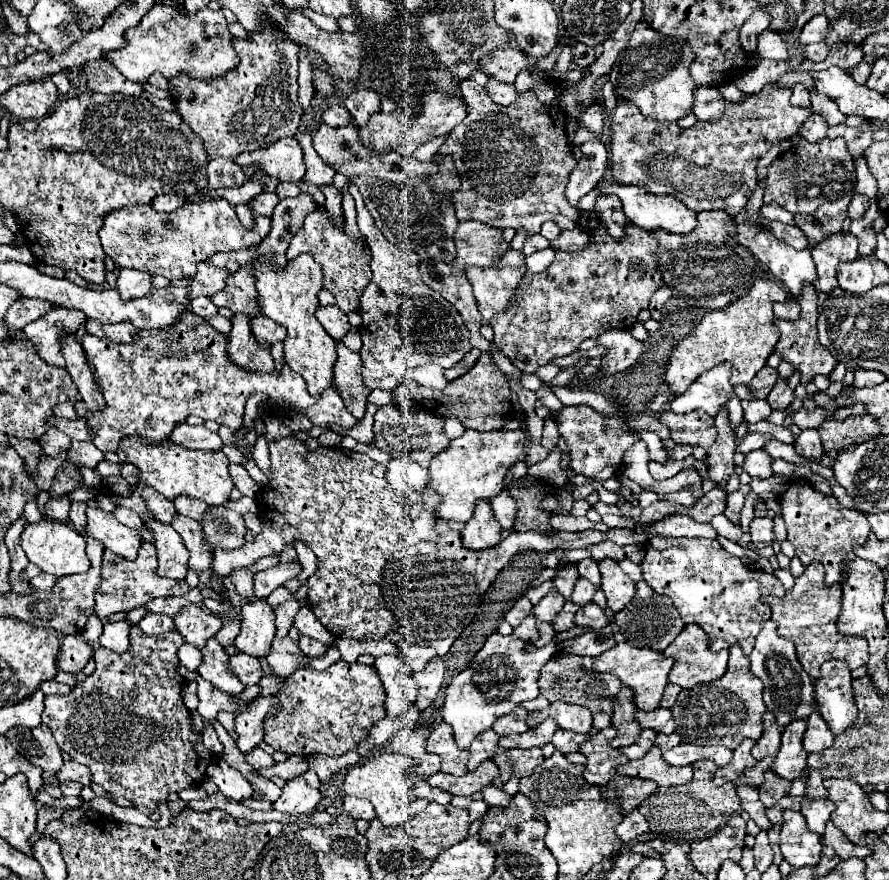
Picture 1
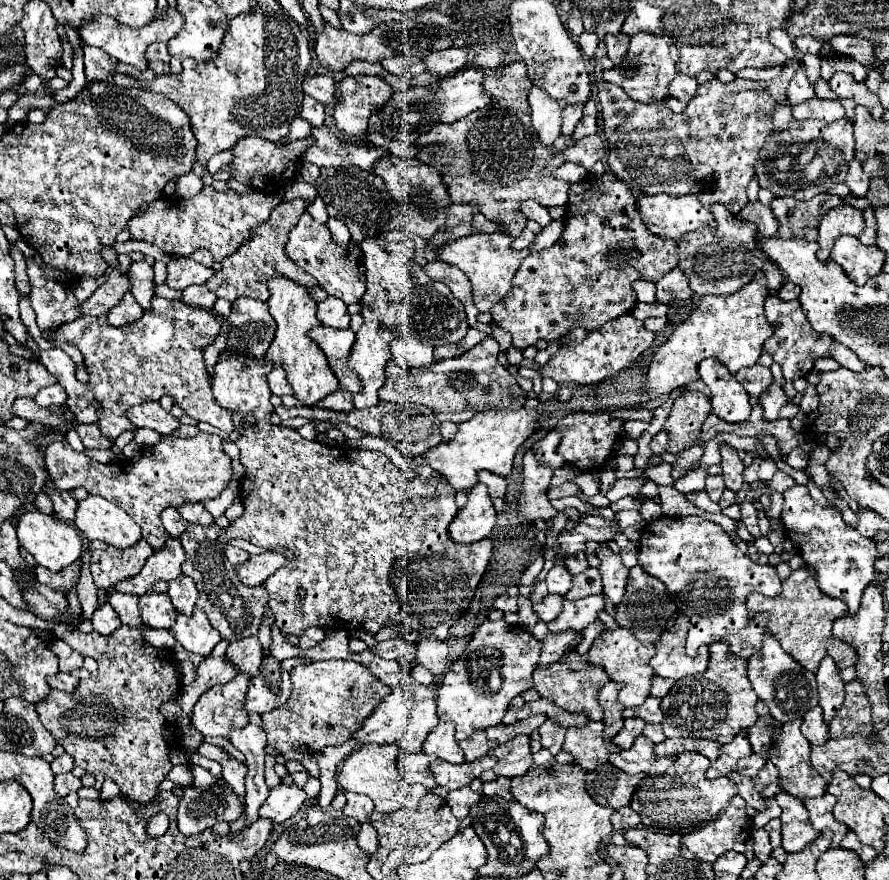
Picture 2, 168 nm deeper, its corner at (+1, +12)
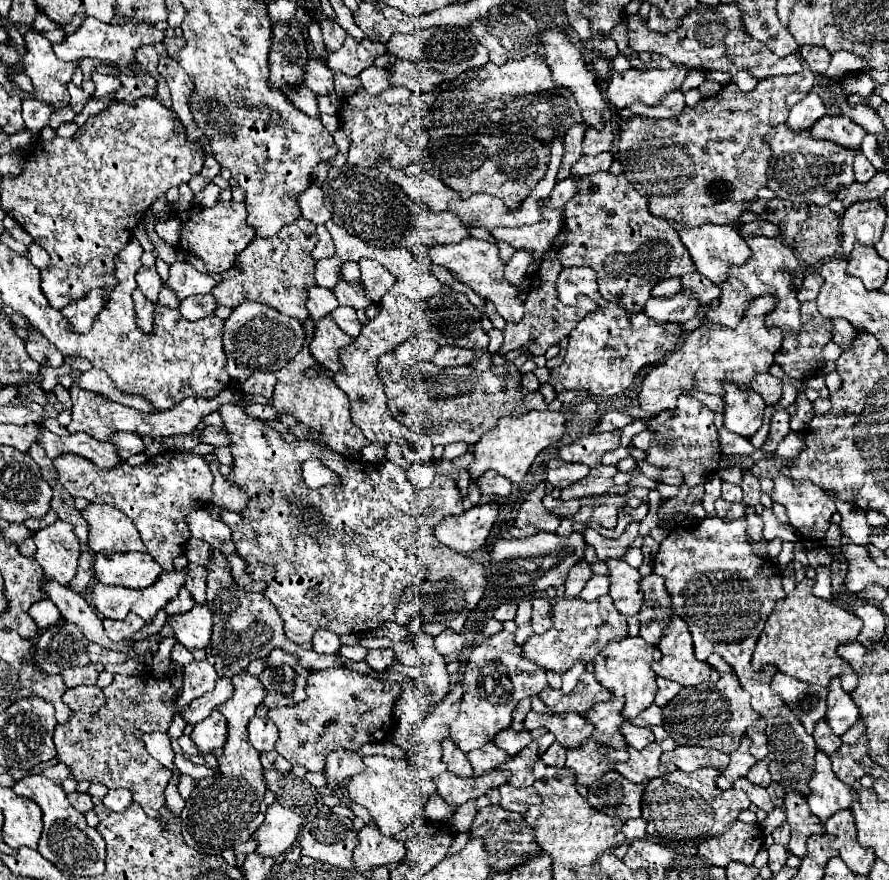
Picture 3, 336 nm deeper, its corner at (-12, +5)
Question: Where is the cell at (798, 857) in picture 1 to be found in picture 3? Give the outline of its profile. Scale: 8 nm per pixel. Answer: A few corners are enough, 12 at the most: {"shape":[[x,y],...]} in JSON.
{"shape":[[800,793],[784,799],[786,821],[792,827],[788,851],[806,855],[806,841],[822,835],[824,825]]}

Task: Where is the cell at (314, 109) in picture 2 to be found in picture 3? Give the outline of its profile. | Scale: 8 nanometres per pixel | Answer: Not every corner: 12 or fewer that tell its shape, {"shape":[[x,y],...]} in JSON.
{"shape":[[308,87],[288,95],[308,117],[320,119],[318,99]]}

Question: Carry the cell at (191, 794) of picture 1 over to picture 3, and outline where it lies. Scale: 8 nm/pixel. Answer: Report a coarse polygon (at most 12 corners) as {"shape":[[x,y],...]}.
{"shape":[[172,761],[166,763],[172,769],[172,779],[164,791],[166,805],[172,815],[179,817],[185,800],[178,795],[178,769]]}

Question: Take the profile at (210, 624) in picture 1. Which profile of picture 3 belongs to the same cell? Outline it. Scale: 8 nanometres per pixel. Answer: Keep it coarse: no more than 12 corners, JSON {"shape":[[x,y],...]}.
{"shape":[[188,563],[184,587],[196,603],[206,603],[206,571]]}

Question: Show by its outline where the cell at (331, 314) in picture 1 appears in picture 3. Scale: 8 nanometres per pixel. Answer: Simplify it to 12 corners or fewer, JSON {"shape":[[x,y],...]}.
{"shape":[[338,307],[330,313],[344,333],[360,335],[362,323],[354,309]]}

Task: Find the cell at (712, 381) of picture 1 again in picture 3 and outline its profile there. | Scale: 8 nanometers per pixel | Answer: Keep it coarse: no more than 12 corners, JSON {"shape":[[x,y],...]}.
{"shape":[[724,383],[724,427],[752,437],[764,419],[762,397]]}

